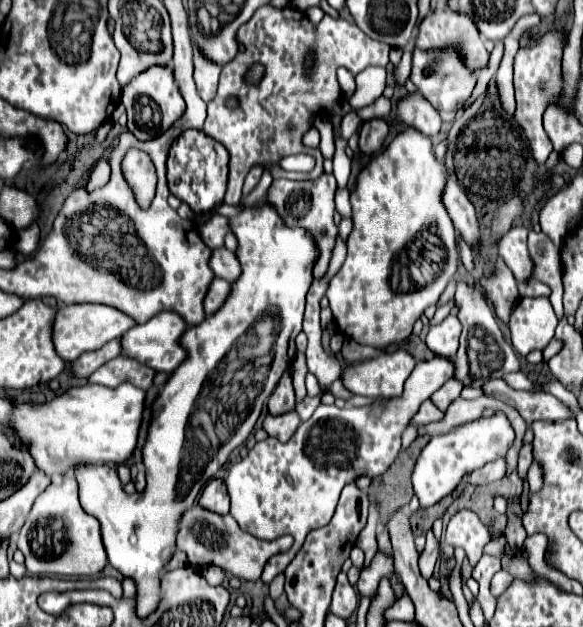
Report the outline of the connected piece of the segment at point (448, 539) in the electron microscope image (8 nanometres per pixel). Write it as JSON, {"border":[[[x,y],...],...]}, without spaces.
{"border":[[[457,511],[445,529],[445,543],[455,549],[461,547],[469,565],[475,567],[483,555],[483,547],[489,543],[487,527],[473,511]]]}

